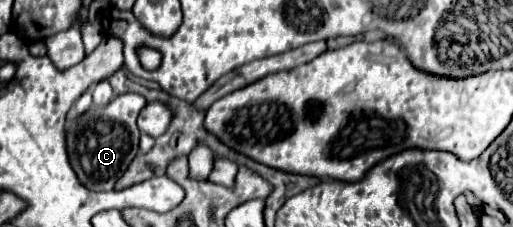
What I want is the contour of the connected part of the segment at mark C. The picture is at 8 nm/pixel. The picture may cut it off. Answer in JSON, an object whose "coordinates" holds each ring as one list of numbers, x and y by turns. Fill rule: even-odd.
{"coordinates":[[122,93,114,97,108,105,88,109,74,123,70,123,70,131,66,129,66,149,70,157,70,165,90,191,110,191,116,181,124,175,130,161,138,153,138,137,140,131,136,127,136,119,140,109,146,105,146,99,138,93]]}

